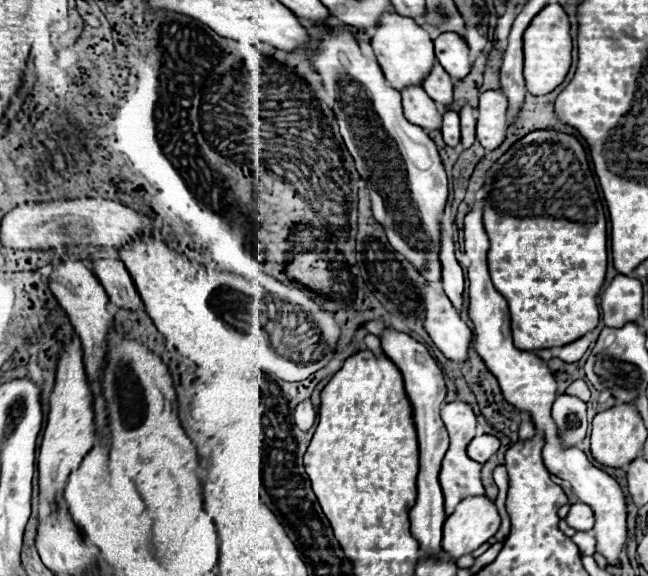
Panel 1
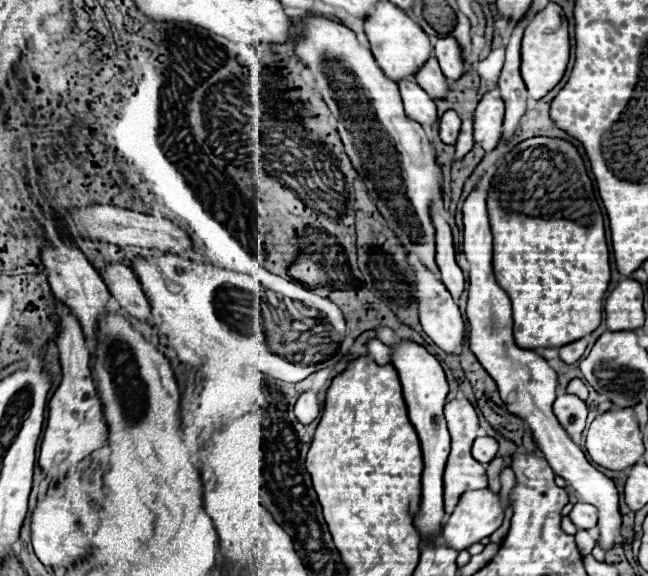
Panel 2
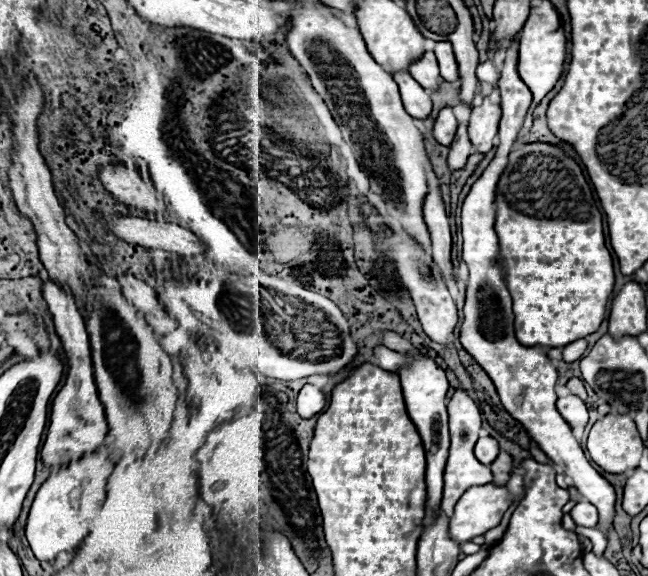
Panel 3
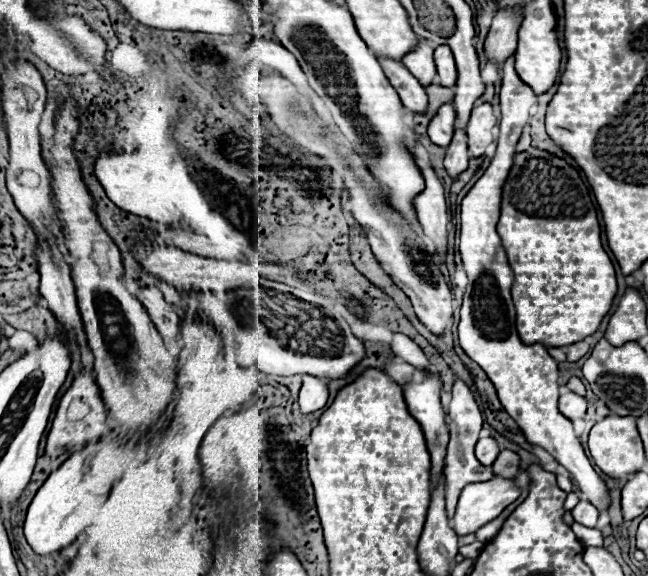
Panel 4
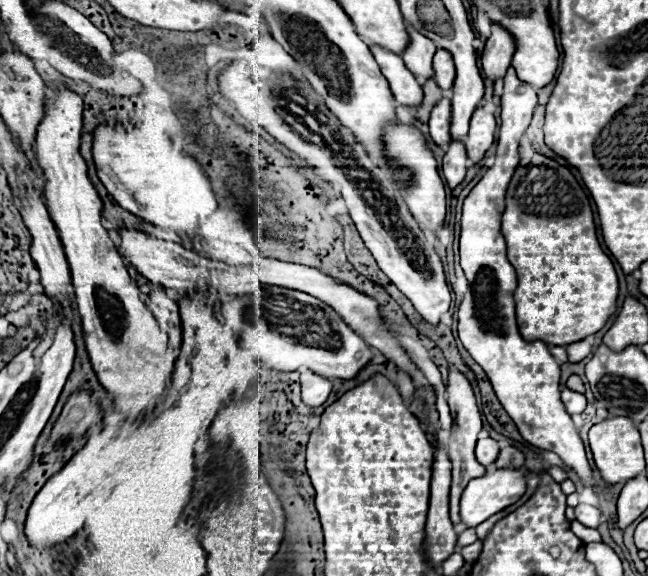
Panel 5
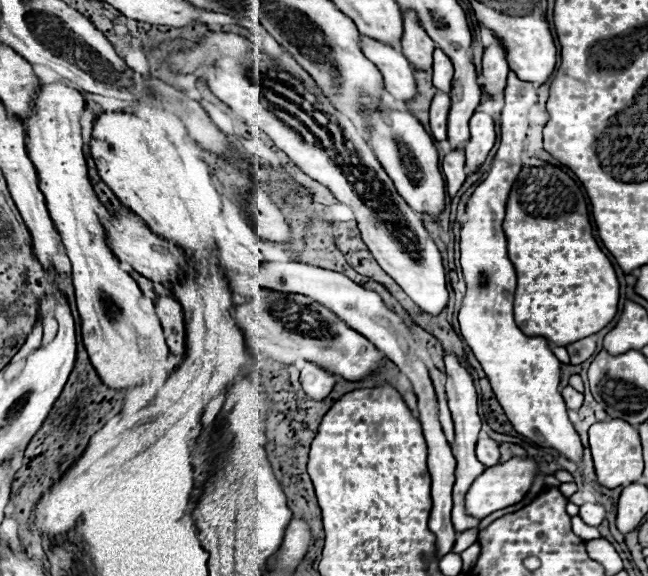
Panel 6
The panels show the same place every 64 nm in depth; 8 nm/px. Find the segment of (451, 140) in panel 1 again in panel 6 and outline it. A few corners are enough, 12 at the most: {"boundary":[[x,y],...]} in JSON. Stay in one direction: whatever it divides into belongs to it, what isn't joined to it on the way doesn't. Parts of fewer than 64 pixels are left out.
{"boundary":[[436,92],[430,104],[434,140],[446,140],[450,98]]}

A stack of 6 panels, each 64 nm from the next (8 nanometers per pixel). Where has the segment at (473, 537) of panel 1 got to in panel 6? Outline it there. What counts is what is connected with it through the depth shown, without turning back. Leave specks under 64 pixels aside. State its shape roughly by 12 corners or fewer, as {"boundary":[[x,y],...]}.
{"boundary":[[514,456],[486,468],[466,510],[486,518],[528,494],[538,464]]}

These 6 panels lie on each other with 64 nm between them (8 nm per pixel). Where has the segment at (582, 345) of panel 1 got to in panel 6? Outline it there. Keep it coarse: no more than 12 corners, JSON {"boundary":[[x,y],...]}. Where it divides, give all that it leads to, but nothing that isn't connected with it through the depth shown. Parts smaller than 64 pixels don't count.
{"boundary":[[588,336],[566,346],[572,364],[582,364],[596,352]]}

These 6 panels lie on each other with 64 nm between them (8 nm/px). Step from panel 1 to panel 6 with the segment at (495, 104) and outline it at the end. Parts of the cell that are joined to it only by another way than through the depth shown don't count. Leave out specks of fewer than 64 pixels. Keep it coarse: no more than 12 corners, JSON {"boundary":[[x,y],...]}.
{"boundary":[[486,112],[470,118],[466,174],[478,172],[496,142]]}

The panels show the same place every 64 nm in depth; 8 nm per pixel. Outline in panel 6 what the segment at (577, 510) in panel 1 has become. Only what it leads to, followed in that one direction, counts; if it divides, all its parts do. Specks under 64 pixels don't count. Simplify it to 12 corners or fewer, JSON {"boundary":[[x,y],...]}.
{"boundary":[[600,504],[580,506],[580,518],[590,526],[600,526],[606,510]]}

